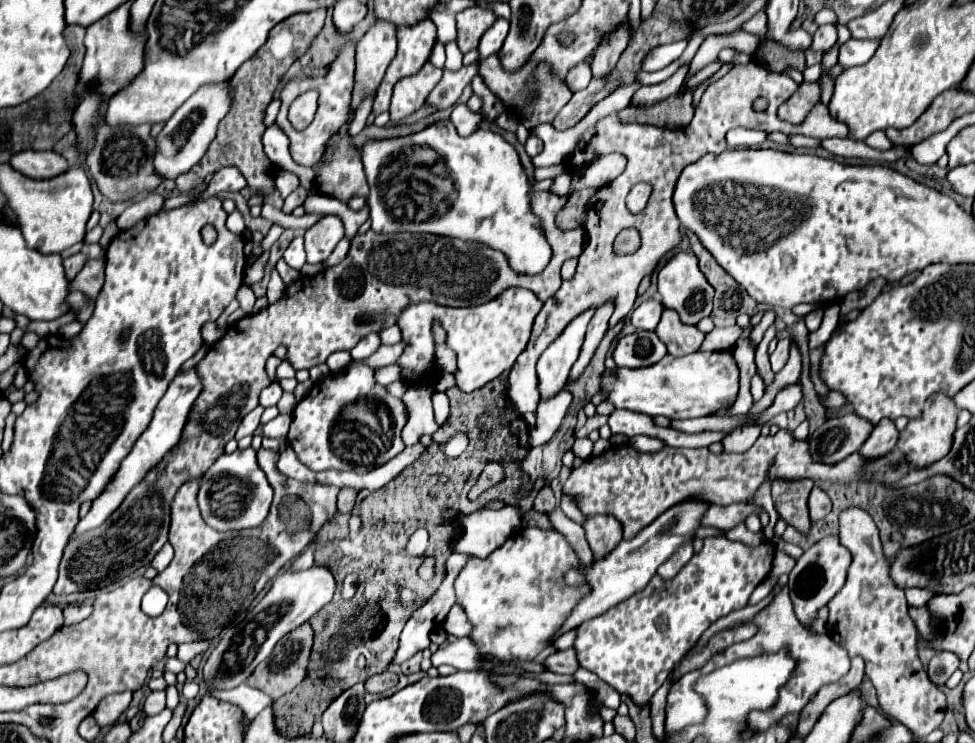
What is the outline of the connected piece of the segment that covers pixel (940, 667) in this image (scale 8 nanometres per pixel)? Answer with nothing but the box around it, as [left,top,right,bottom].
[927,652,959,686]

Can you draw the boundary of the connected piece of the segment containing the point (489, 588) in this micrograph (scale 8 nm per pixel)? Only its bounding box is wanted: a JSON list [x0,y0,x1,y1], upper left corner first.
[455,528,589,660]

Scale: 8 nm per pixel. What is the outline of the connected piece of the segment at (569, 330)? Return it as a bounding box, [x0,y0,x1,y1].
[537,308,595,400]

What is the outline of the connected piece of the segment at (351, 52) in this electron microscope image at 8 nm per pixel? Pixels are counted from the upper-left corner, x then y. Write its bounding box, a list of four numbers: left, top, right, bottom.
[275,42,355,166]

